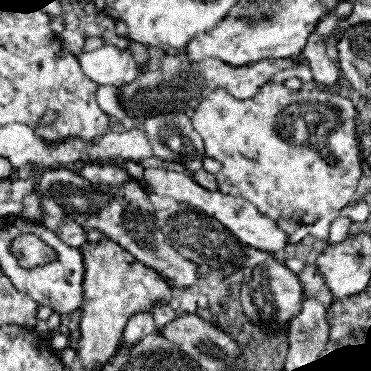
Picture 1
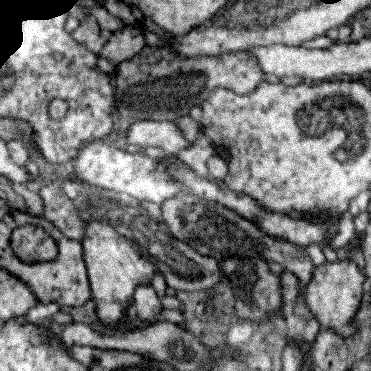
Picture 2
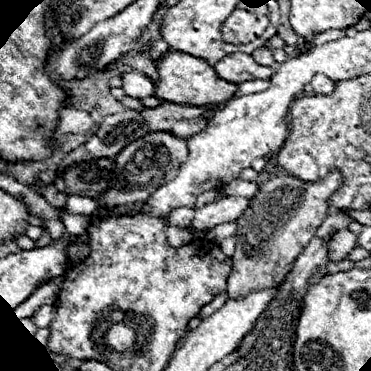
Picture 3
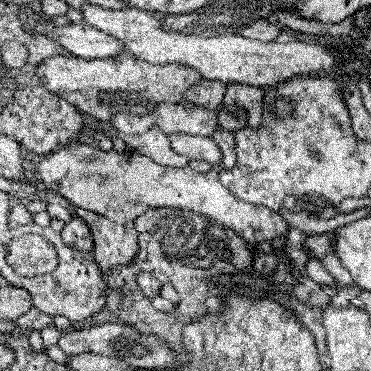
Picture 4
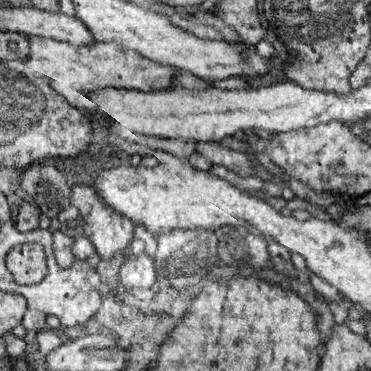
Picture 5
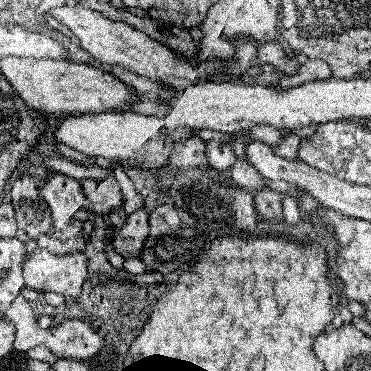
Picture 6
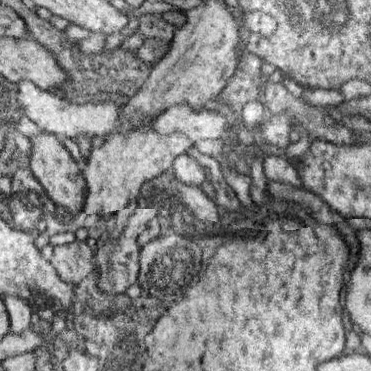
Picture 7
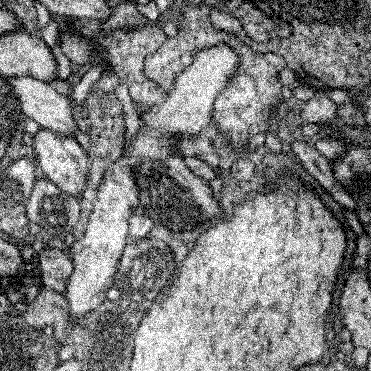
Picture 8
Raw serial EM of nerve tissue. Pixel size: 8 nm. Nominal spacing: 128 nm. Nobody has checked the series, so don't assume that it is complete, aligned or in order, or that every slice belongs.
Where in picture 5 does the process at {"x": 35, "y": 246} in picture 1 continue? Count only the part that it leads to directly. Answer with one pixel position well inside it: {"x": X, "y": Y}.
{"x": 29, "y": 264}

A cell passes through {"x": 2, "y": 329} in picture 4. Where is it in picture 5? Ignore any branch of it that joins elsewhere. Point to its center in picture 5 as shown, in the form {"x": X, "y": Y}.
{"x": 16, "y": 348}

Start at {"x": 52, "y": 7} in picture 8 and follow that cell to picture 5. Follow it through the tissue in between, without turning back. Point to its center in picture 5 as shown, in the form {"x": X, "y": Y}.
{"x": 113, "y": 20}

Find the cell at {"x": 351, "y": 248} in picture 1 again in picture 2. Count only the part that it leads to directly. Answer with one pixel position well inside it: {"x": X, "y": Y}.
{"x": 335, "y": 294}

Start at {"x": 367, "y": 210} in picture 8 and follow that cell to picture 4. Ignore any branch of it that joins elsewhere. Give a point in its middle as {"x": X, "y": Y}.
{"x": 315, "y": 151}

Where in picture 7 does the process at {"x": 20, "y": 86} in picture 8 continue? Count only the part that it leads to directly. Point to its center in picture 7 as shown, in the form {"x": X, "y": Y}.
{"x": 55, "y": 115}

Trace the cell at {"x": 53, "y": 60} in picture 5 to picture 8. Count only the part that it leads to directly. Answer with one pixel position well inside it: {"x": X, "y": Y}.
{"x": 17, "y": 53}

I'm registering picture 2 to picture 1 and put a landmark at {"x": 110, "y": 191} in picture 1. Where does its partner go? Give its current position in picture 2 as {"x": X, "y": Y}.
{"x": 120, "y": 181}

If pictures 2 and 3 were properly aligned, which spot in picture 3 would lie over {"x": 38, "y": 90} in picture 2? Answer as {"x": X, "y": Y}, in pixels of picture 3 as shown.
{"x": 355, "y": 138}

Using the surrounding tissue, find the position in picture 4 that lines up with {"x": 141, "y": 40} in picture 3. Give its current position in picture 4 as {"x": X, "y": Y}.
{"x": 120, "y": 319}

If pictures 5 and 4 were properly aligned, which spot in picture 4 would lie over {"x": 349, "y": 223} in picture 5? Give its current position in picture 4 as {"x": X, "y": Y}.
{"x": 349, "y": 228}

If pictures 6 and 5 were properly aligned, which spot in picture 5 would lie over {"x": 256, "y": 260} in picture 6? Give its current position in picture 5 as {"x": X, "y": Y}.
{"x": 259, "y": 285}

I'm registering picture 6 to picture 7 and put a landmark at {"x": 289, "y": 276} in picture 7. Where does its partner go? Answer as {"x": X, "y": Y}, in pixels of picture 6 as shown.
{"x": 284, "y": 258}

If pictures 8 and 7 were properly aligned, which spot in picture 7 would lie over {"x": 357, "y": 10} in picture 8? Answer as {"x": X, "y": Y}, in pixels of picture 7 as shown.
{"x": 341, "y": 8}

